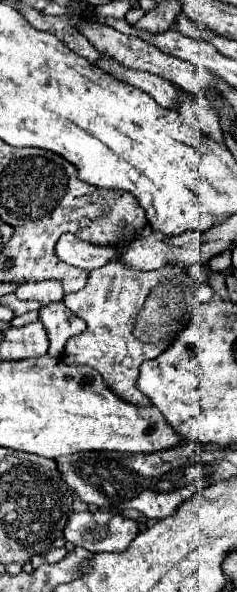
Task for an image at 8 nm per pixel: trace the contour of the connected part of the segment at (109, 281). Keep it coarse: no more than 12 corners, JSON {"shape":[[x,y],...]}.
{"shape":[[121,259],[89,271],[63,303],[87,323],[63,363],[99,371],[115,395],[151,405],[139,365],[161,355],[145,295],[161,269]]}

